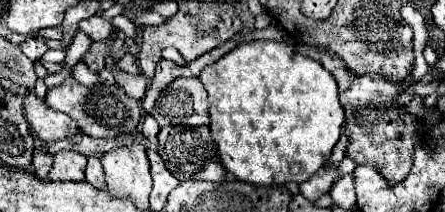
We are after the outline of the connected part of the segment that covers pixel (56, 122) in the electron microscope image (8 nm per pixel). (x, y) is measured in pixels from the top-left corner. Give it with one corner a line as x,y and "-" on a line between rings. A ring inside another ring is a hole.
29,91
25,95
23,113
25,113
25,119
31,127
31,131
35,133
35,137
39,137
45,143
53,143
53,141
79,133
77,123
73,119
47,107
47,103
43,99
39,99
33,91

